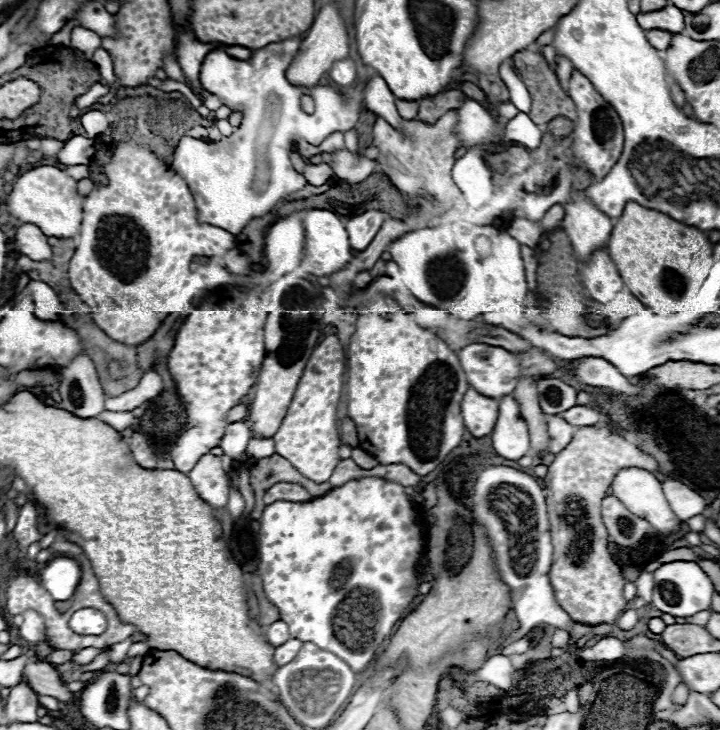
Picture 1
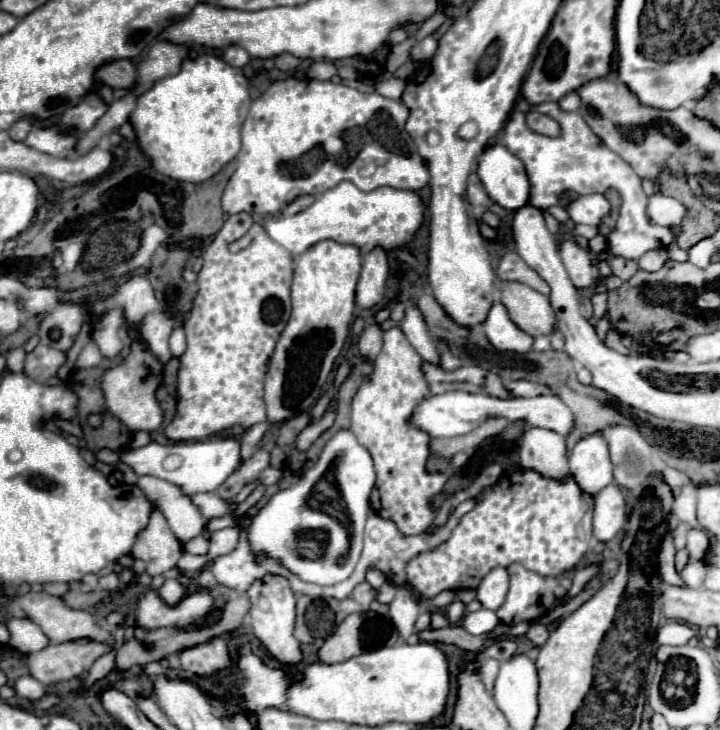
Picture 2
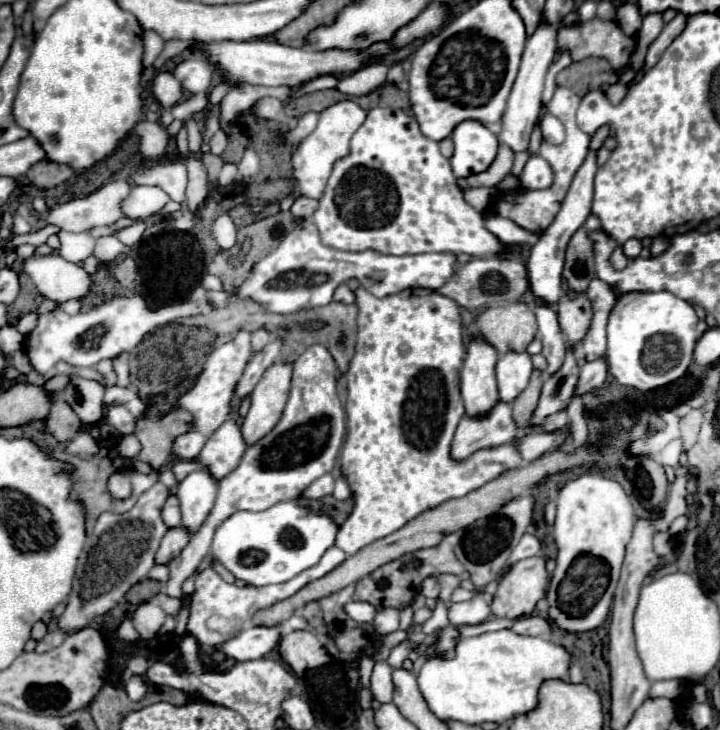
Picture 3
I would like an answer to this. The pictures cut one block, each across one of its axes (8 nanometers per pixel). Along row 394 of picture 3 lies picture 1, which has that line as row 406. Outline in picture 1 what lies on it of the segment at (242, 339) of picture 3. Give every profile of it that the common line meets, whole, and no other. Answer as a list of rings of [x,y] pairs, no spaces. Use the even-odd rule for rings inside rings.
[[[224,288],[224,292],[226,290],[232,292],[232,296],[224,298],[222,294],[218,308],[204,304],[188,314],[168,354],[168,370],[176,382],[187,421],[193,421],[190,430],[166,440],[166,454],[180,472],[190,472],[204,454],[220,444],[228,426],[224,416],[248,394],[266,356],[262,328],[268,308],[268,290],[260,294],[242,288]]]

